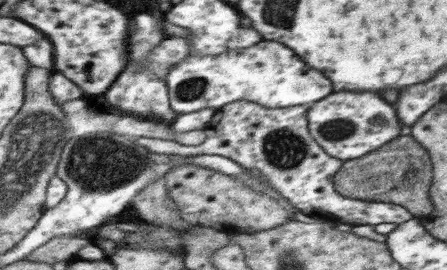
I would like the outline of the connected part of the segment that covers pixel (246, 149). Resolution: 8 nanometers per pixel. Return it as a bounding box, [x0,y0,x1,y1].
[131,100,412,226]

